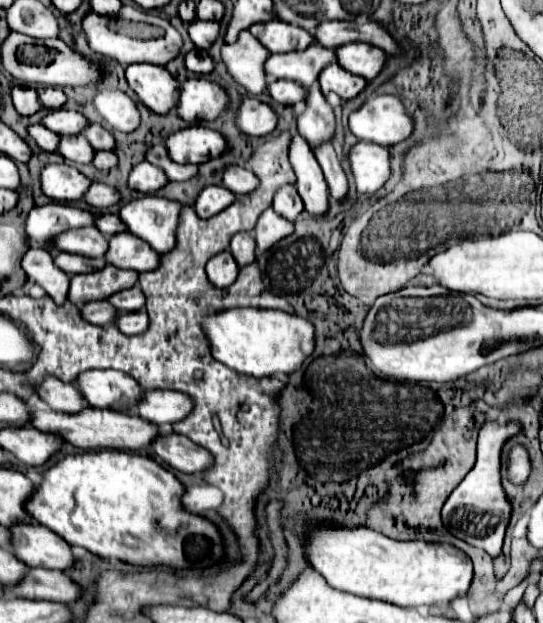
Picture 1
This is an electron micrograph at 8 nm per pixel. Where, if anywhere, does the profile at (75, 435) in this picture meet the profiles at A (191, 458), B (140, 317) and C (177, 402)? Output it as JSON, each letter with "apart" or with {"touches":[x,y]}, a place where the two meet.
{"A":{"touches":[156,438]},"B":"apart","C":{"touches":[149,421]}}

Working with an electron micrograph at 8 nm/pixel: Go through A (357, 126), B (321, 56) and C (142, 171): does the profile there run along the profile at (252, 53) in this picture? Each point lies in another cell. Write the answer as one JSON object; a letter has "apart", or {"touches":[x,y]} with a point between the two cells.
{"A":"apart","B":{"touches":[264,68]},"C":"apart"}

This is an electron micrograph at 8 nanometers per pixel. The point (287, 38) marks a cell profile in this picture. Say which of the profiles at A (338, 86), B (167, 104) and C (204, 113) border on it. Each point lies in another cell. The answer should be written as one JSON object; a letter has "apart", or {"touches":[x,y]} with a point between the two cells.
{"A":"apart","B":"apart","C":"apart"}

